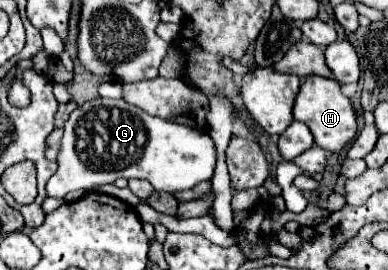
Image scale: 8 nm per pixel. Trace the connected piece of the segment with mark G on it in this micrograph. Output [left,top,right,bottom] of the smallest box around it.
[48,97,216,197]

